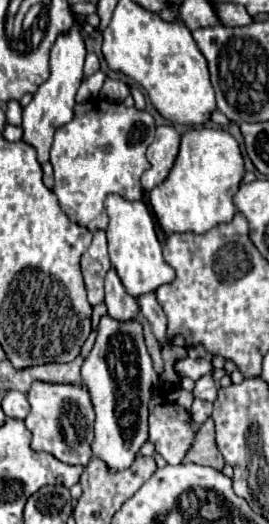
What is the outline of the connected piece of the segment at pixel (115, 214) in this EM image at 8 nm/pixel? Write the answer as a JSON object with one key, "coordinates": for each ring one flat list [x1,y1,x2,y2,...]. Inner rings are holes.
{"coordinates":[[108,195,106,197,106,211,110,217,110,223,106,227,108,237,108,253,112,261,112,269,118,273,126,293,132,297,152,293,156,287,164,283,172,283,174,269,164,261,162,247,156,237,156,227,152,213,148,211,146,203,142,201,126,201,120,195]]}

